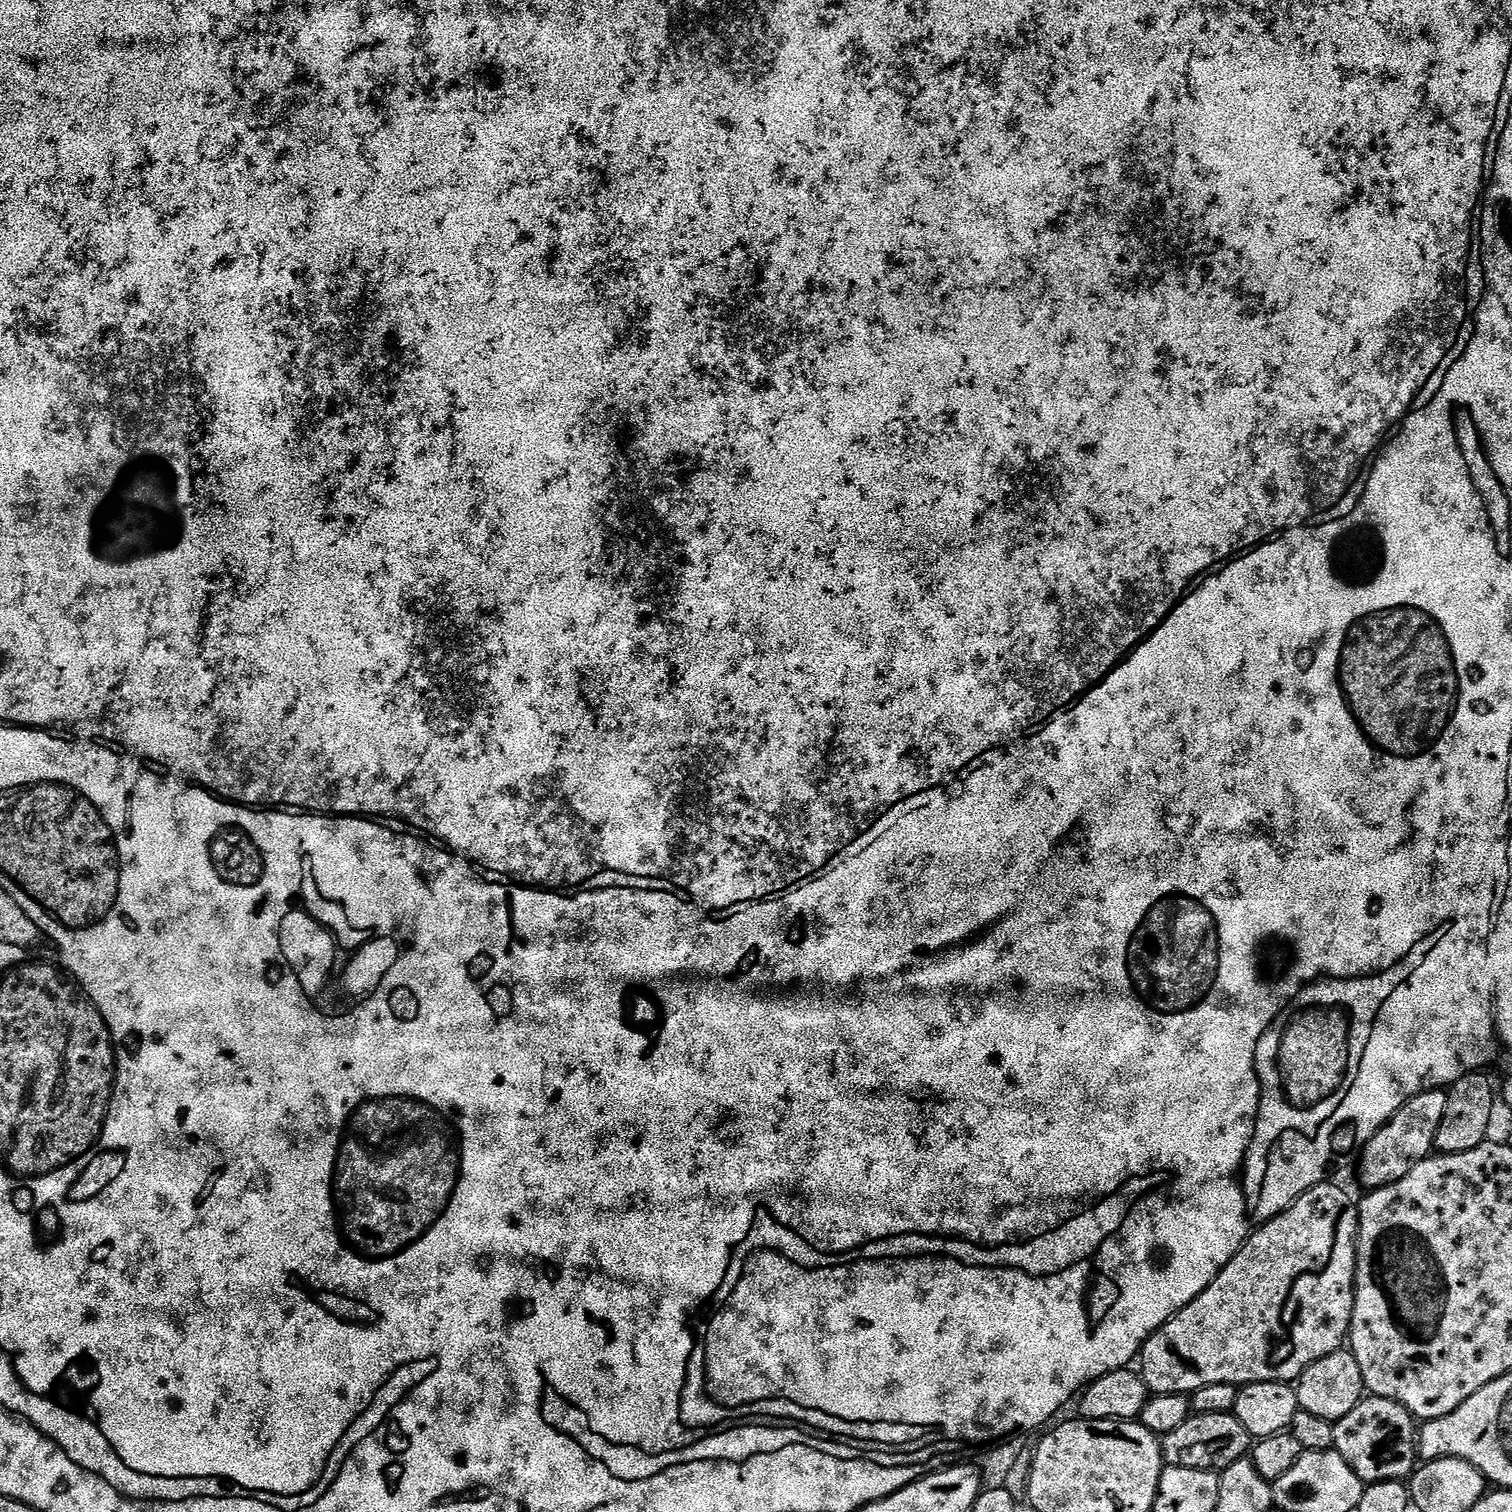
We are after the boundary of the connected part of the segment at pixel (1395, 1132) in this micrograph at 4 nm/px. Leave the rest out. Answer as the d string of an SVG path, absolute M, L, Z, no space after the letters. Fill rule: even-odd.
M1444 1090L1418 1094L1410 1102L1403 1104L1378 1129L1359 1157L1360 1180L1365 1184L1365 1189L1385 1188L1388 1184L1396 1184L1402 1178L1406 1178L1406 1174L1410 1174L1410 1170L1414 1170L1418 1162L1433 1155L1438 1126L1446 1110L1447 1097L1447 1091Z

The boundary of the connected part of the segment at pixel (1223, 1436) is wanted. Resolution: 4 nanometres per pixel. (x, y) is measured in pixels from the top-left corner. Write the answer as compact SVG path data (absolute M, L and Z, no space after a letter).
M1232 1412L1226 1414L1192 1414L1182 1426L1163 1433L1160 1440L1160 1452L1164 1463L1169 1468L1185 1468L1186 1470L1206 1470L1217 1474L1231 1466L1234 1462L1245 1459L1249 1455L1254 1438L1238 1422Z

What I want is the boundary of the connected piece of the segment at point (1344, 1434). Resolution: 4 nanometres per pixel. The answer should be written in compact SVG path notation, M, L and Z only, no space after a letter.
M1368 1394L1350 1414L1346 1414L1346 1418L1335 1421L1335 1425L1332 1448L1346 1458L1346 1466L1358 1474L1365 1486L1391 1480L1407 1481L1416 1471L1418 1424L1402 1405Z

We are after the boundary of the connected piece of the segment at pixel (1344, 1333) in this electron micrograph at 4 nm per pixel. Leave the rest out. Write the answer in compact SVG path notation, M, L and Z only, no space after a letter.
M1325 1182L1314 1186L1306 1194L1302 1194L1282 1214L1267 1220L1261 1228L1256 1229L1248 1237L1240 1252L1226 1267L1220 1269L1218 1278L1210 1282L1210 1286L1201 1296L1194 1298L1177 1316L1167 1320L1144 1343L1138 1357L1138 1375L1143 1380L1149 1393L1157 1396L1166 1394L1191 1394L1197 1392L1204 1384L1234 1384L1243 1386L1254 1382L1295 1382L1318 1358L1326 1358L1326 1354L1334 1354L1345 1347L1352 1327L1352 1311L1356 1297L1356 1237L1360 1231L1360 1209L1357 1201L1351 1200L1336 1184Z

